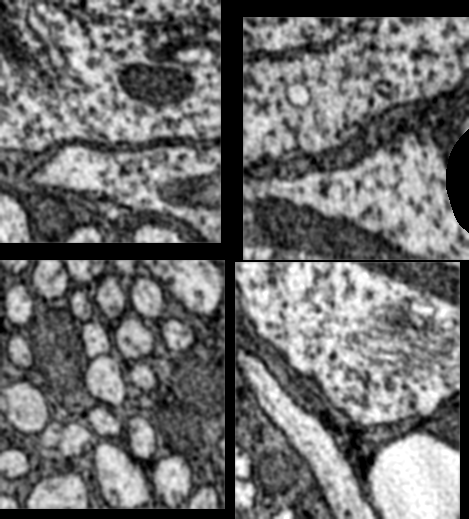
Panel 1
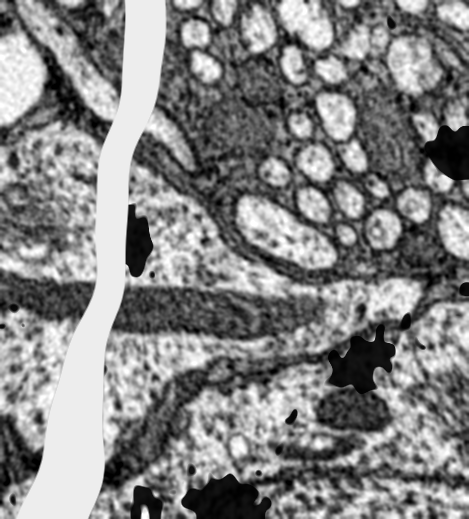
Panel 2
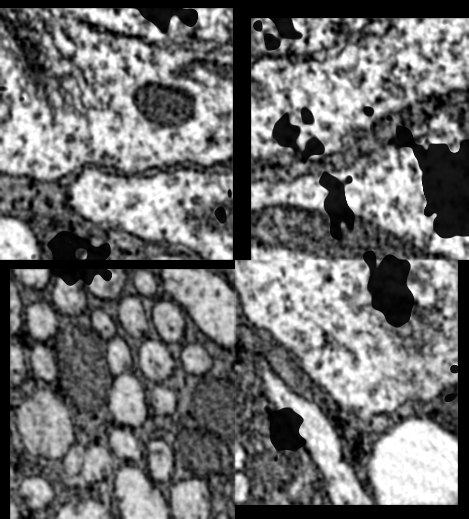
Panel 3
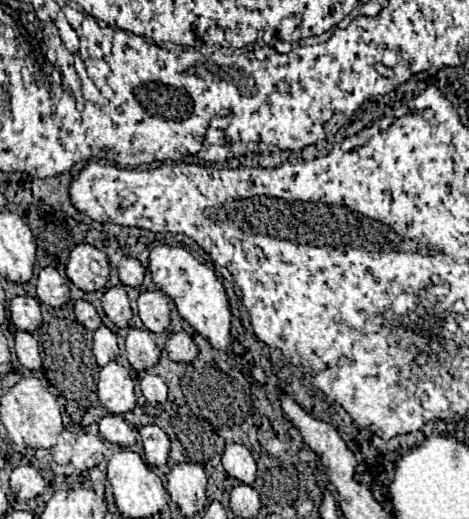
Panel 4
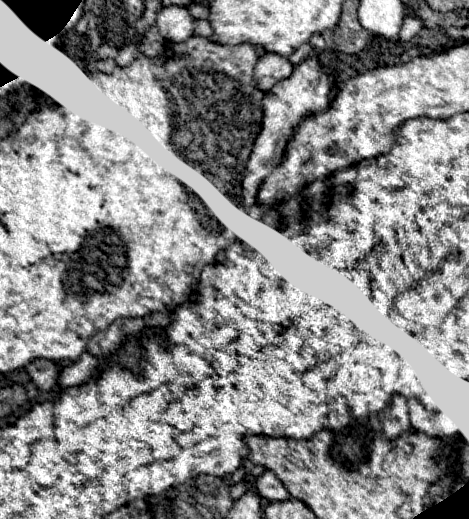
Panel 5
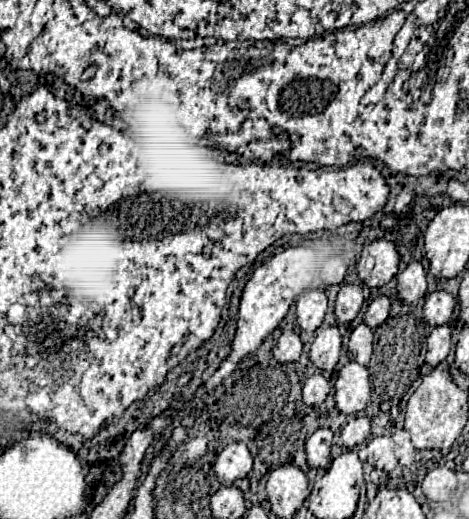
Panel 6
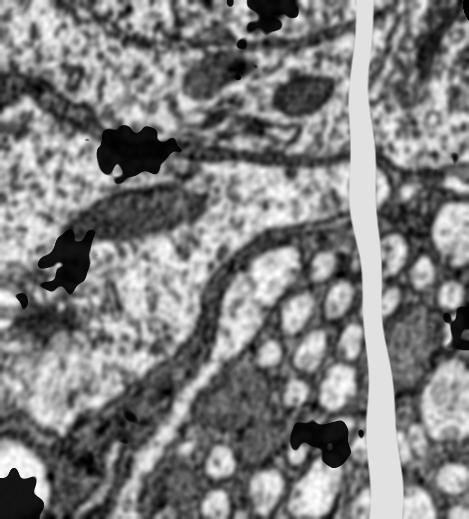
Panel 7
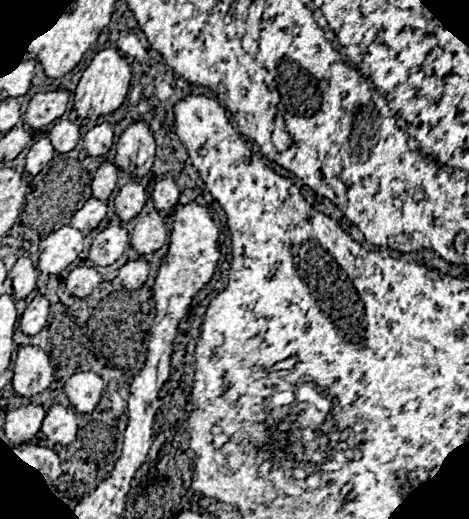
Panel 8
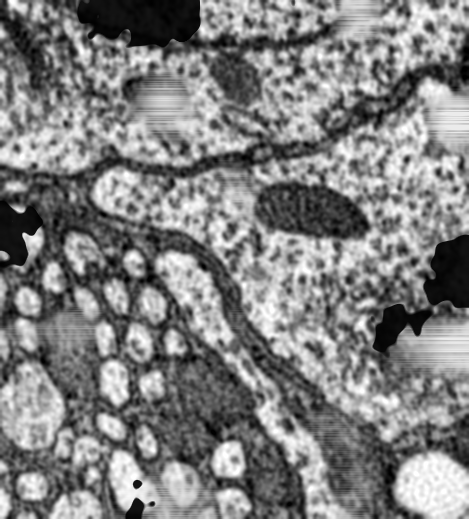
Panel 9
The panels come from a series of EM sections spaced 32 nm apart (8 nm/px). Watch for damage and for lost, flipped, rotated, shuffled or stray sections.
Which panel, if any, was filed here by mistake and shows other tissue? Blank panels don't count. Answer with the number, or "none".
5

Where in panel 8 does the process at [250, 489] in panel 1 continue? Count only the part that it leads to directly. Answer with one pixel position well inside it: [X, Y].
[60, 426]

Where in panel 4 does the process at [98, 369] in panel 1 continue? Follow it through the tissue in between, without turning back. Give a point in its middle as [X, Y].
[115, 386]

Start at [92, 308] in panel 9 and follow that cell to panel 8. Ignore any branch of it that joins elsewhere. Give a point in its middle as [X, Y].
[104, 182]

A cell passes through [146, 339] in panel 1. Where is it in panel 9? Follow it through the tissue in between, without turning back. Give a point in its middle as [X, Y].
[140, 346]

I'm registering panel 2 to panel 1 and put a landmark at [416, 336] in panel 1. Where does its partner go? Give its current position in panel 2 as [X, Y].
[27, 227]

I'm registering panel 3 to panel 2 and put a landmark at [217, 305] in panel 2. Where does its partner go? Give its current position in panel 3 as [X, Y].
[278, 236]

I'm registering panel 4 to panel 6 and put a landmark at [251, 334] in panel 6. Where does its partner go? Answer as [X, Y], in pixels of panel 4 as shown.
[215, 334]

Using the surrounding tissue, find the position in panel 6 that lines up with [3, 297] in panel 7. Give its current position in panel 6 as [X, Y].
[18, 315]

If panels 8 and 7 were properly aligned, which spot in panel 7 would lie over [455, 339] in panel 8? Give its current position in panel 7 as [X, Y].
[13, 168]

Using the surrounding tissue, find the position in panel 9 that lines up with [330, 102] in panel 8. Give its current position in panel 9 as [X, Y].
[190, 82]

